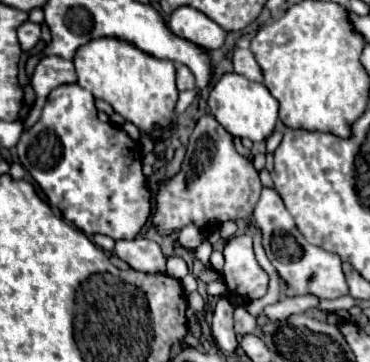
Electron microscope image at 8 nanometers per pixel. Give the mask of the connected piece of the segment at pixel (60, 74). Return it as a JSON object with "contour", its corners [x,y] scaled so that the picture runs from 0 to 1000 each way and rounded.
{"contour":[[[116,157],[84,218],[100,273],[95,273],[78,318],[62,334],[62,356],[73,362],[84,345],[100,340],[138,246],[176,235],[176,229],[203,229],[203,224],[208,224],[208,207],[203,207],[203,185],[192,169],[181,169],[170,157]]]}

